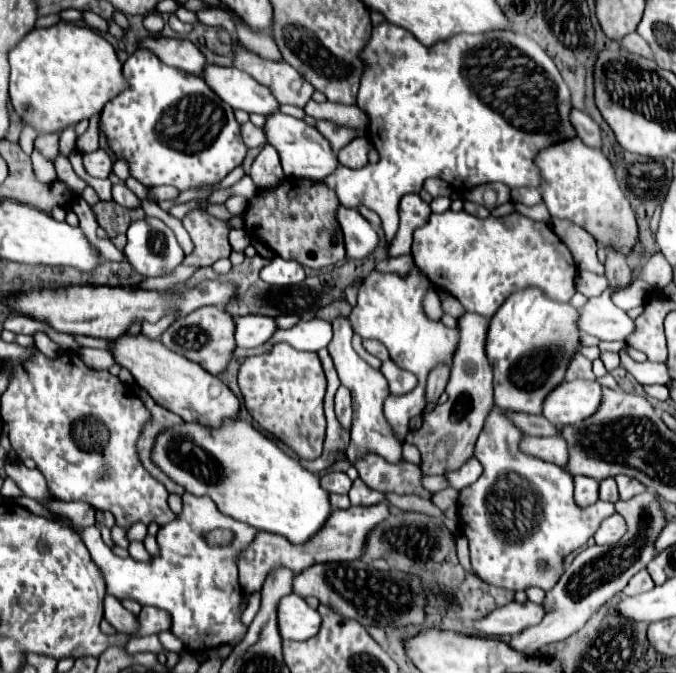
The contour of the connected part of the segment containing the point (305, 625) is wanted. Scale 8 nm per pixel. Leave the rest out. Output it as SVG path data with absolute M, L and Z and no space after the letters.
M291 593L279 603L279 631L283 639L305 641L317 635L321 627L321 615L317 609L307 605L303 597Z

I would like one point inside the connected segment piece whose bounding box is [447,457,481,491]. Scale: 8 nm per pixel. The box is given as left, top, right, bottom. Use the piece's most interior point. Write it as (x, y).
(471, 470)

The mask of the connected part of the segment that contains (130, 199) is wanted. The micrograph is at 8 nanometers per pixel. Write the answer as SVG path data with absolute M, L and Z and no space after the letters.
M125 183L113 185L113 201L119 203L119 205L123 205L123 207L137 207L141 203L137 199L137 195Z

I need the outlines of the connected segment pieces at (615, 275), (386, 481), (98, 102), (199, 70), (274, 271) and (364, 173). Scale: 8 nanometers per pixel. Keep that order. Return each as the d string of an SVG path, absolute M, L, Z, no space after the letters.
M609 251L607 253L607 263L605 263L605 277L609 279L609 289L611 293L625 289L631 283L631 267L627 265L627 259L617 253L617 251Z
M365 453L355 461L355 467L363 483L381 493L391 491L397 495L411 493L425 499L431 497L431 493L421 485L421 471L415 463L389 463L383 457L377 457L375 453Z
M59 21L53 27L29 31L9 51L9 63L11 105L17 115L39 133L63 131L81 119L101 113L105 103L127 87L111 43L79 23Z
M151 37L141 43L143 47L151 49L155 55L159 55L167 65L179 67L191 75L203 75L205 67L209 65L201 49L191 43L189 39L179 37Z
M273 257L261 269L261 279L271 285L295 285L305 279L305 271L297 261L285 261L281 257Z
M387 21L379 23L375 29L373 29L373 35L371 35L371 41L367 43L367 49L363 49L363 61L367 61L367 73L363 73L363 81L361 81L361 87L359 87L359 95L357 95L357 107L363 109L369 117L369 127L367 127L367 139L375 145L375 149L379 151L379 161L373 165L373 163L367 163L365 167L361 169L349 169L349 167L339 167L337 173L333 173L331 177L327 177L325 181L329 185L333 185L341 205L345 207L369 207L373 209L381 221L383 221L383 231L387 235L387 241L393 239L395 231L397 231L397 225L399 225L399 217L397 217L397 205L399 205L399 199L407 193L419 193L425 179L429 177L437 177L437 179L443 179L447 181L455 191L467 191L467 189L473 189L477 185L483 185L483 183L493 183L493 181L499 181L499 183L505 183L509 189L519 189L519 187L541 187L541 171L539 167L535 165L535 157L539 155L539 151L555 145L555 143L561 143L561 141L567 141L567 139L573 139L577 133L575 133L575 127L571 123L571 91L567 87L567 83L563 81L559 69L555 67L553 59L533 41L529 39L527 35L521 35L521 33L483 33L483 35L465 35L461 33L461 37L453 37L451 41L441 41L439 45L433 45L433 47L425 47L421 45L421 41L409 33L407 29L401 29L397 25L391 25Z

